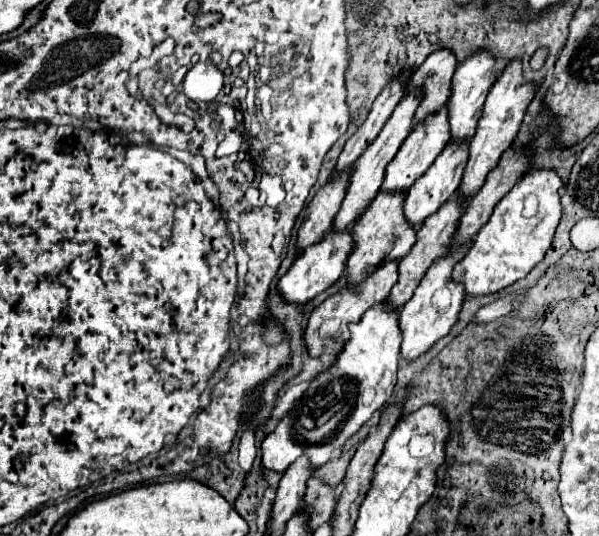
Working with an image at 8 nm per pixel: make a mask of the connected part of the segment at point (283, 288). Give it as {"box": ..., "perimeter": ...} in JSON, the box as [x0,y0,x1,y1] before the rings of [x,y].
{"box":[277,232,351,304],"perimeter":[[[339,232],[339,236],[323,236],[319,244],[313,244],[297,256],[293,266],[277,282],[277,292],[287,304],[307,304],[331,288],[343,274],[343,260],[347,260],[347,248],[351,248],[351,232]]]}

